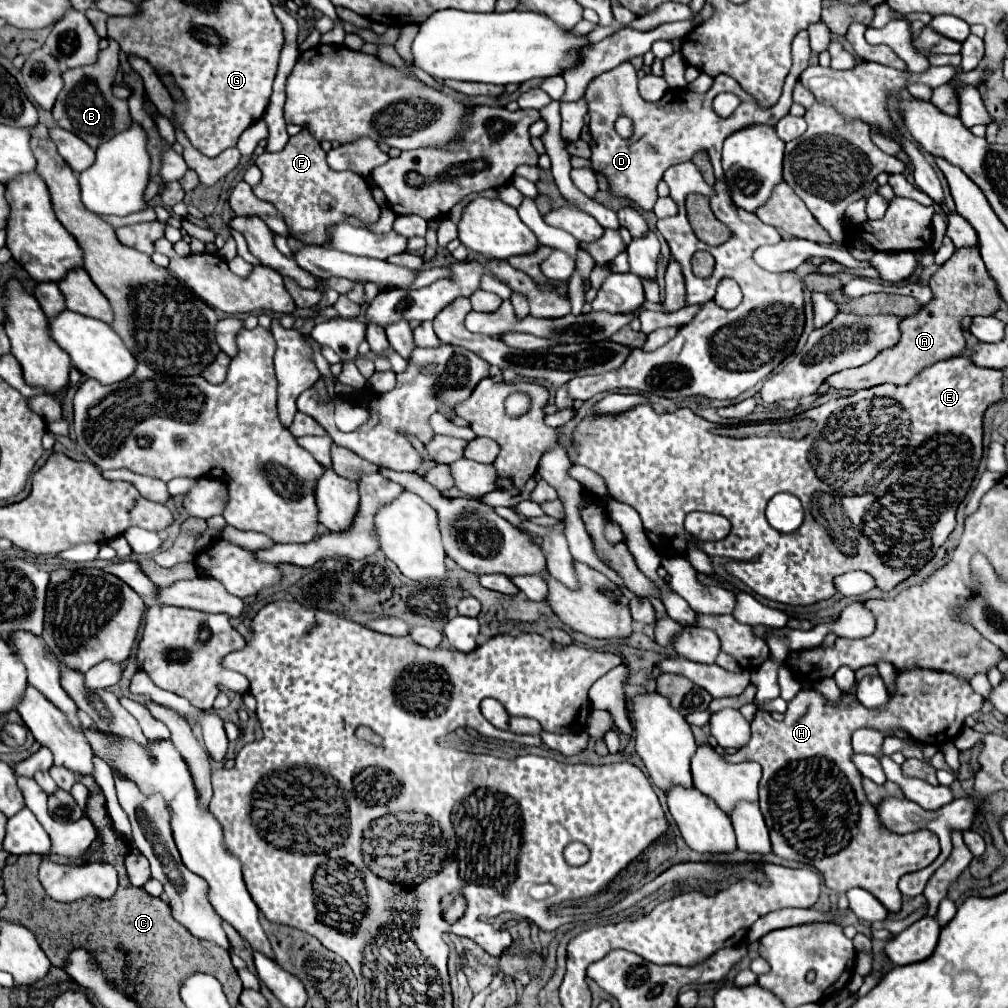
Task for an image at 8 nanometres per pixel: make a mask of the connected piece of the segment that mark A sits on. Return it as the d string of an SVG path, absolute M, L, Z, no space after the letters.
M960 248L954 252L954 256L940 266L940 270L932 276L930 280L930 290L932 290L932 300L920 310L916 316L910 316L902 320L900 330L902 338L896 346L882 350L872 362L850 368L850 370L840 370L832 376L828 376L826 384L830 388L850 388L850 390L862 390L862 388L872 388L878 384L908 384L912 376L916 376L922 368L946 360L950 356L958 356L966 342L960 330L962 318L964 316L990 316L1000 308L1000 294L990 278L978 248Z

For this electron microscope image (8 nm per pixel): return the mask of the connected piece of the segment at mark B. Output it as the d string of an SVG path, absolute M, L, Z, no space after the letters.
M108 37L107 39L108 48L100 52L96 64L70 68L62 74L64 88L54 104L54 110L52 110L54 120L60 128L76 134L94 150L100 146L100 142L110 140L112 136L116 136L116 132L124 130L132 122L130 112L128 112L128 102L114 98L114 94L112 94L112 86L114 86L118 64L120 64L120 58L118 58L120 48L116 41Z

